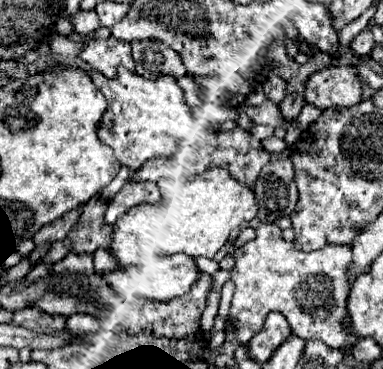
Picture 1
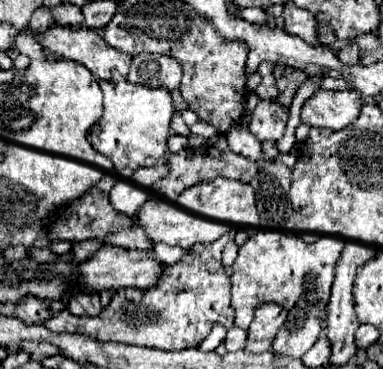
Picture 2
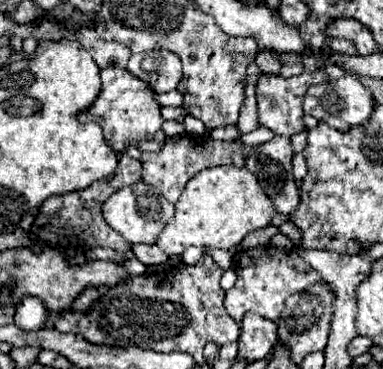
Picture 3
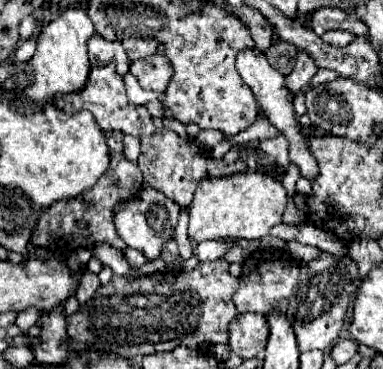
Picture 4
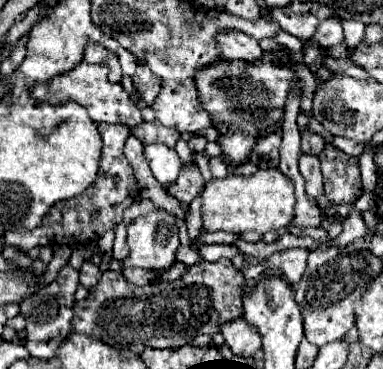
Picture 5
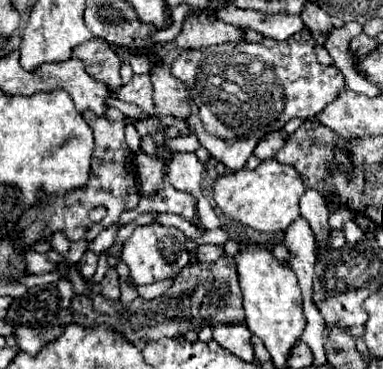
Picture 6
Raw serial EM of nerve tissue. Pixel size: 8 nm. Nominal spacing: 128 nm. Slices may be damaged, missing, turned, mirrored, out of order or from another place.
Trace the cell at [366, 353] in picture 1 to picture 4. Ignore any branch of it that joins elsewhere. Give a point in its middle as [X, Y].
[343, 352]

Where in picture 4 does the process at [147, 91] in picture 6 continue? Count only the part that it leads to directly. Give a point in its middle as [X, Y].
[154, 74]

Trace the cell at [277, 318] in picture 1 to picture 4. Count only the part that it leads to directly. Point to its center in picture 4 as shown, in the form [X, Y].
[248, 333]

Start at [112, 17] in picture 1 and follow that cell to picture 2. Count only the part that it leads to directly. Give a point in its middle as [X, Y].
[97, 12]

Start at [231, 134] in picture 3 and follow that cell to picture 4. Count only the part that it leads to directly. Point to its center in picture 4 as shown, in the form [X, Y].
[208, 140]

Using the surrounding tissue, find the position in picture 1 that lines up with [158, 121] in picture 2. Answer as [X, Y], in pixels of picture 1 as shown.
[159, 113]

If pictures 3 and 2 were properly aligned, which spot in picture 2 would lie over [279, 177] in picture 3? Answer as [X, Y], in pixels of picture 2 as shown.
[277, 189]

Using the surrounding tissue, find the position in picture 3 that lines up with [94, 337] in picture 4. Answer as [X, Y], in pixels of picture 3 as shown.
[96, 335]

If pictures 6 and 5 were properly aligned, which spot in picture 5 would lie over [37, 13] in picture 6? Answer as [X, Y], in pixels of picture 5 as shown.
[40, 14]

